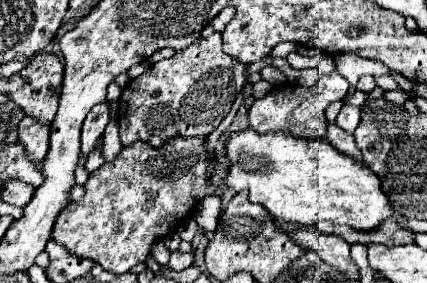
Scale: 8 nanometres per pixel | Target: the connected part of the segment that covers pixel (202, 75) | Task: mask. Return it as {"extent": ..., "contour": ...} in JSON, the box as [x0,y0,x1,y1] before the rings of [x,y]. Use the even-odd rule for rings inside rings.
{"extent":[118,34,246,148],"contour":[[[212,34],[208,38],[196,40],[192,46],[188,46],[182,52],[176,52],[172,58],[160,60],[152,64],[144,74],[130,80],[128,86],[122,90],[120,102],[118,102],[118,126],[120,126],[120,140],[124,146],[132,146],[134,142],[146,142],[154,148],[162,146],[166,140],[174,136],[192,138],[192,136],[208,136],[216,126],[224,120],[224,116],[230,112],[236,96],[240,94],[246,80],[246,66],[242,62],[236,62],[236,58],[228,56],[222,50],[222,38],[220,34]]]}

